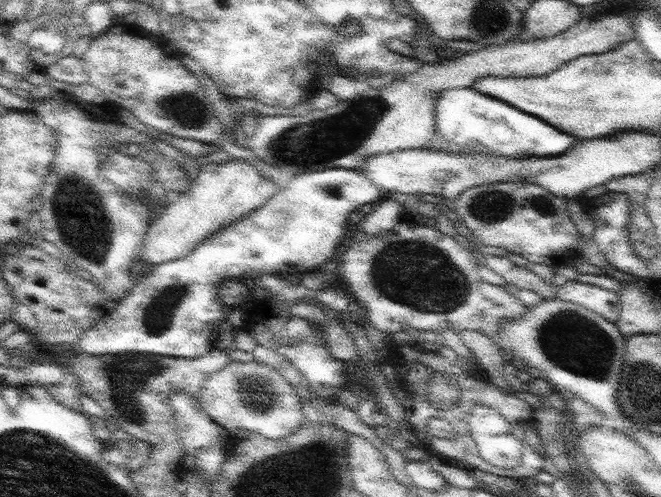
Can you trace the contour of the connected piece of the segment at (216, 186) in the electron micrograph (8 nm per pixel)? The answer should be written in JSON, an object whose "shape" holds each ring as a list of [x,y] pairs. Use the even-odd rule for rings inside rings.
{"shape":[[[234,159],[226,163],[208,163],[201,166],[198,177],[192,182],[190,188],[181,194],[178,200],[170,202],[164,216],[149,224],[144,237],[141,250],[140,263],[150,263],[154,266],[164,265],[178,261],[192,253],[200,243],[206,241],[209,236],[215,235],[223,226],[231,224],[218,224],[218,222],[236,222],[243,216],[259,209],[279,191],[274,181],[266,179],[250,162],[244,159]]]}

